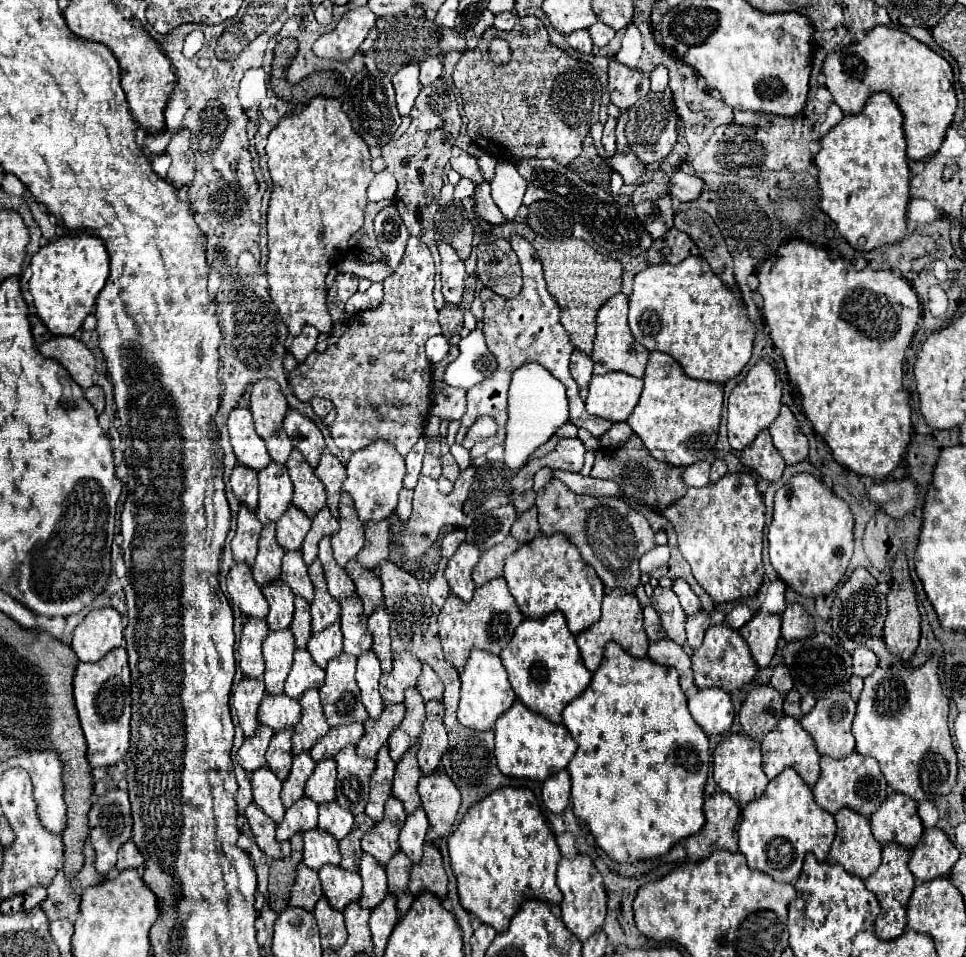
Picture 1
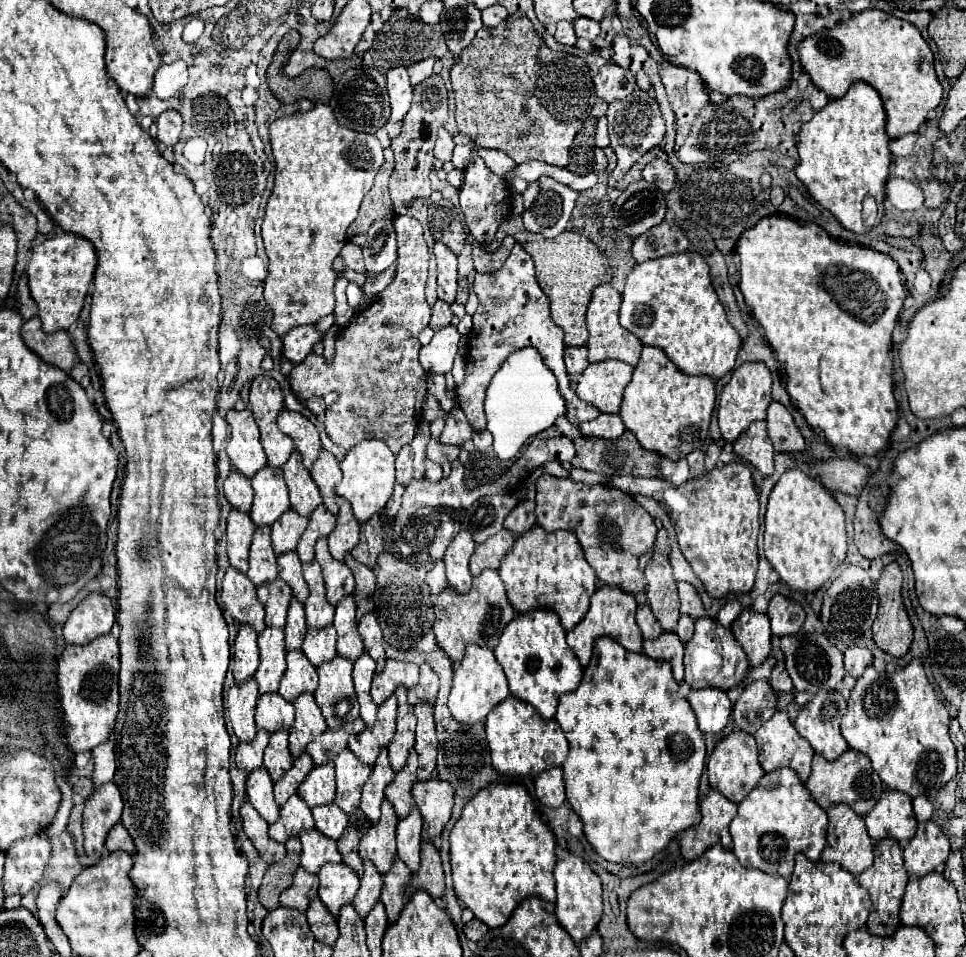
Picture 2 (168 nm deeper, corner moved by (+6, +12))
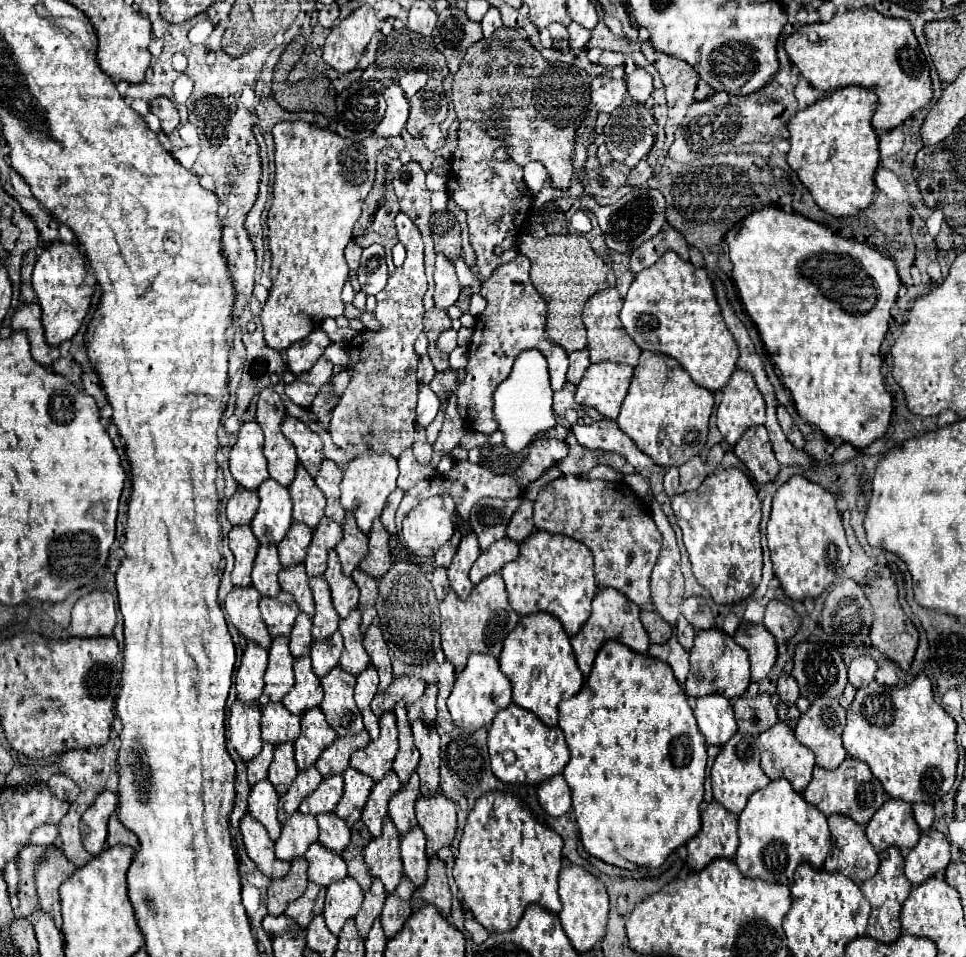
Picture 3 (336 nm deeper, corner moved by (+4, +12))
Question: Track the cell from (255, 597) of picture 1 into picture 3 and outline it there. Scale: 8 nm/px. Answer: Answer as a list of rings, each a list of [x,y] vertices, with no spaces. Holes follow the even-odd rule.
[[[235,587],[227,595],[223,607],[225,607],[225,613],[229,615],[231,623],[237,627],[237,631],[243,637],[261,645],[263,649],[269,649],[273,637],[269,635],[267,625],[263,623],[263,619],[259,615],[259,599],[261,599],[261,595],[257,593],[257,589]]]

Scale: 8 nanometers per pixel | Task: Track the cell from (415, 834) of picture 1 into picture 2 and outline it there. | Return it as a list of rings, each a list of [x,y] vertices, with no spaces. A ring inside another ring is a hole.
[[[415,807],[405,819],[397,823],[397,855],[407,863],[411,871],[419,867],[419,845],[421,845],[421,813]]]

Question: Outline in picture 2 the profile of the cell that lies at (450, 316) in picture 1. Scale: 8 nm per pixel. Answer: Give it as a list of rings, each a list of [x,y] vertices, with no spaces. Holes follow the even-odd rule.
[[[437,299],[435,305],[433,305],[433,309],[431,309],[431,323],[429,323],[429,327],[433,331],[439,331],[439,329],[447,327],[451,323],[451,319],[453,319],[451,305],[445,303],[445,301],[441,301],[441,299]]]

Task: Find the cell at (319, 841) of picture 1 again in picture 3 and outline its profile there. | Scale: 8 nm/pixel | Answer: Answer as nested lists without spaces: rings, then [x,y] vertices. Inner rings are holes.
[[[313,843],[307,853],[305,859],[309,863],[309,881],[321,885],[321,887],[329,887],[331,883],[347,877],[347,865],[341,859],[341,855],[331,853],[329,849],[325,849],[319,843]]]

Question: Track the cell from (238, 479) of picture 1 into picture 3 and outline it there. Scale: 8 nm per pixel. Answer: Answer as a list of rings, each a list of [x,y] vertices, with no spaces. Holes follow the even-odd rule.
[[[239,489],[227,503],[227,519],[233,527],[249,525],[259,509],[259,497],[257,493]]]

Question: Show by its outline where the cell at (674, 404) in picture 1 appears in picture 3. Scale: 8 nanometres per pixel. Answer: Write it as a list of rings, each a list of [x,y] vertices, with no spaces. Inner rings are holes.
[[[641,353],[617,425],[655,465],[679,467],[699,455],[707,441],[707,425],[713,411],[713,393],[695,385],[689,373],[669,355]]]

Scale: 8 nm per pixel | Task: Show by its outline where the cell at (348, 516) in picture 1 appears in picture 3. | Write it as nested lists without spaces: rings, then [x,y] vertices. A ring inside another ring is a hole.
[[[347,513],[345,525],[343,525],[343,541],[335,547],[341,567],[351,577],[353,569],[367,557],[367,535],[357,527],[353,513]]]

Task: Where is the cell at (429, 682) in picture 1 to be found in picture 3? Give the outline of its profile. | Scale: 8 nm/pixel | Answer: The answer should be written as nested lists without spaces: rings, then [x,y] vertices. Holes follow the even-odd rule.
[[[427,685],[423,697],[421,697],[417,703],[413,703],[413,705],[407,707],[409,721],[413,723],[413,721],[421,719],[423,723],[433,725],[433,721],[435,721],[435,717],[437,717],[437,711],[435,711],[435,697],[437,697],[437,685]]]

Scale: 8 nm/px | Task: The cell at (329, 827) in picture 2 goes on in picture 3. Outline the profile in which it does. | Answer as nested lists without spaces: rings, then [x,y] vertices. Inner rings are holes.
[[[323,813],[317,817],[319,823],[319,843],[333,853],[341,853],[349,845],[351,831],[335,813]]]

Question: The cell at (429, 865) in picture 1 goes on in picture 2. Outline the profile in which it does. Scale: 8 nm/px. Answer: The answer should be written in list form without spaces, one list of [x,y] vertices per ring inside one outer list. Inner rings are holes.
[[[423,841],[421,845],[421,865],[411,877],[411,887],[425,889],[433,899],[441,897],[445,891],[441,857],[431,841]]]

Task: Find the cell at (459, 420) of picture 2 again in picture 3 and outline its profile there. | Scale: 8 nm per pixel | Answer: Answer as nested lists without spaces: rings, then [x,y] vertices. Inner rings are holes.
[[[451,399],[447,403],[447,409],[445,409],[445,421],[443,421],[441,433],[439,433],[437,441],[433,443],[433,451],[451,451],[451,449],[455,449],[459,445],[463,433],[468,430],[465,427],[463,419],[457,413],[457,403],[455,403],[455,399]]]

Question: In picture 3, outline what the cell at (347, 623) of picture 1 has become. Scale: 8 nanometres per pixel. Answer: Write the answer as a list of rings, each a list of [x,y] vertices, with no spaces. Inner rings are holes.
[[[353,609],[349,613],[349,617],[339,623],[339,631],[345,639],[345,651],[341,655],[339,667],[353,675],[359,675],[363,669],[367,669],[371,665],[371,657],[363,649],[363,635],[359,631],[359,625],[361,625],[359,609]]]

